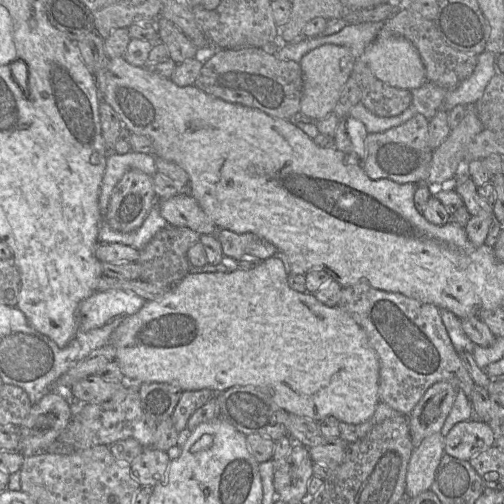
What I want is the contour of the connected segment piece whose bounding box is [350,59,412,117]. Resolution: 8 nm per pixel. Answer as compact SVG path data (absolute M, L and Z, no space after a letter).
M355 60L350 77L354 77L360 87L360 102L377 116L397 116L411 104L410 90L392 87L382 82L364 60Z

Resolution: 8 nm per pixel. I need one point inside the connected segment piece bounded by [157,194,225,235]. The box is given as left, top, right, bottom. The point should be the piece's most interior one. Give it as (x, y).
(183, 210)

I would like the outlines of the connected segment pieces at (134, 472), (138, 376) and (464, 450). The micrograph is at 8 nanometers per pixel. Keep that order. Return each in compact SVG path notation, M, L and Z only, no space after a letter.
M144 448L131 463L131 475L141 486L154 487L159 483L169 466L171 459L165 451Z
M279 255L262 260L255 268L249 270L239 268L233 272L187 274L163 296L153 301L146 301L137 313L124 319L113 331L108 343L115 347L114 360L117 361L126 380L131 383L163 382L180 387L184 391L207 388L214 392L224 392L233 386L257 386L267 389L273 401L288 413L316 422L333 416L340 422L354 425L359 425L371 418L380 402L378 395L379 361L365 331L339 306L328 307L319 302L312 293L300 293L291 289L288 285L287 264Z
M475 418L455 424L445 439L445 453L460 459L470 460L493 447L498 433L488 423Z

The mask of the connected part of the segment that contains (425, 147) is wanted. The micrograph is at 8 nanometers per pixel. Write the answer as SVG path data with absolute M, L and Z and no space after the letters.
M416 114L405 123L384 132L367 134L366 154L360 165L370 179L390 179L396 183L424 183L434 153L429 144L429 120Z

